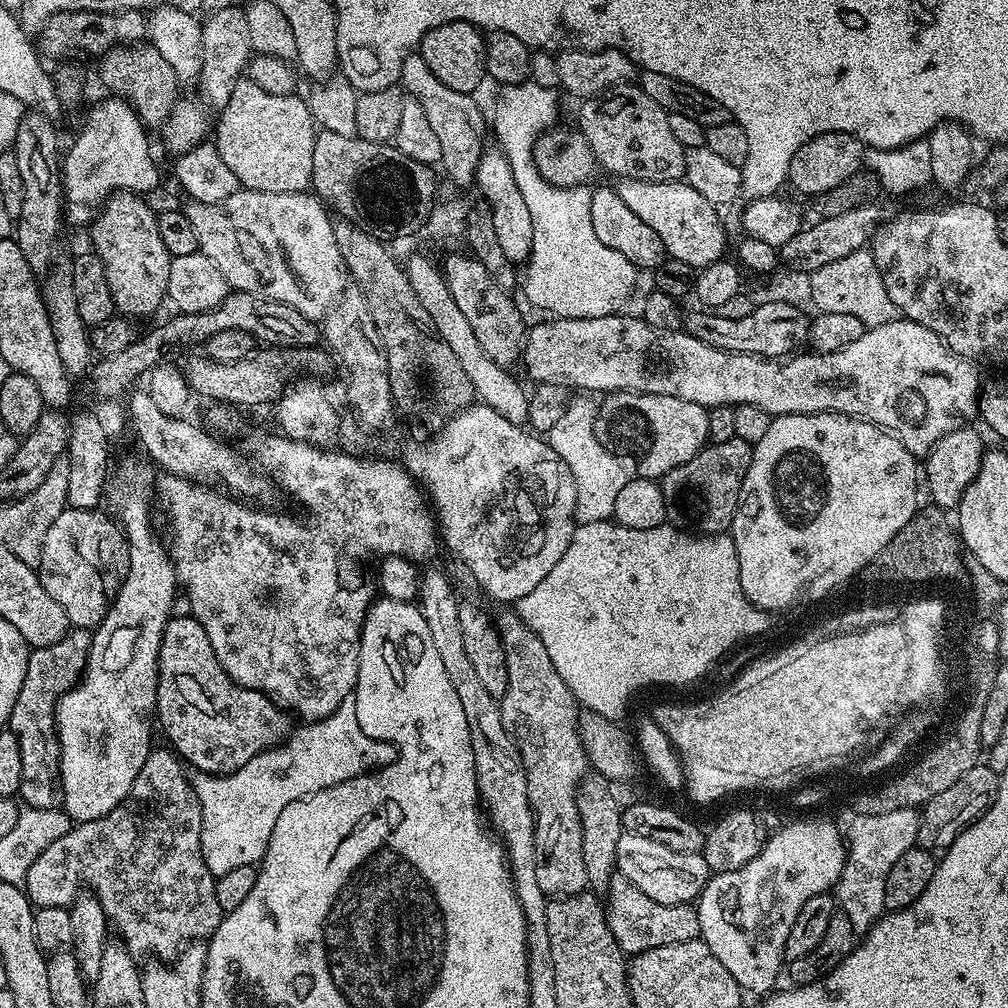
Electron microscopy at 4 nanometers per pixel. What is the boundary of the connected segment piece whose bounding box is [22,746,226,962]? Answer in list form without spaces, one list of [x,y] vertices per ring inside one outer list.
[[[153,747],[151,754],[146,758],[146,762],[142,762],[142,770],[138,770],[138,778],[134,778],[134,786],[130,790],[130,794],[117,808],[110,810],[110,814],[85,824],[76,824],[69,832],[62,834],[62,838],[58,838],[58,842],[50,842],[50,846],[46,846],[46,850],[42,850],[42,854],[38,854],[38,858],[34,858],[34,866],[30,866],[22,887],[28,893],[28,899],[37,909],[44,907],[68,908],[75,902],[76,897],[81,895],[83,888],[80,887],[85,884],[88,887],[85,889],[90,890],[91,895],[100,899],[100,905],[104,913],[107,914],[111,927],[115,931],[117,928],[124,935],[120,935],[122,943],[134,957],[152,956],[148,958],[155,958],[160,962],[171,962],[180,955],[185,946],[191,945],[193,942],[204,942],[211,938],[214,930],[218,930],[218,926],[226,913],[218,906],[216,877],[212,875],[212,871],[208,869],[202,858],[202,806],[196,797],[193,781],[190,776],[188,780],[187,774],[184,773],[185,765],[175,751],[171,747],[163,747]]]

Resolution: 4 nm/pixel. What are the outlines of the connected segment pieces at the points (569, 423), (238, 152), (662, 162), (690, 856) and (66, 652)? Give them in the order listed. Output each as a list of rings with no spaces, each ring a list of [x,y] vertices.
[[[569,399],[562,410],[562,418],[554,422],[554,426],[546,434],[548,445],[570,466],[570,474],[574,478],[576,491],[577,525],[590,522],[612,520],[614,502],[618,498],[622,486],[630,478],[630,469],[623,460],[619,460],[596,436],[597,405],[588,400]]]
[[[247,78],[237,80],[230,90],[230,98],[219,109],[220,121],[214,124],[214,143],[241,188],[290,194],[303,192],[311,185],[318,128],[309,101],[298,97],[269,94]]]
[[[621,82],[607,92],[583,101],[580,108],[580,125],[578,131],[586,138],[592,151],[593,161],[600,164],[608,172],[613,172],[616,178],[625,180],[645,180],[646,182],[680,182],[684,180],[684,154],[685,149],[674,138],[670,130],[668,113],[650,94],[646,94],[640,87],[632,82]]]
[[[626,831],[618,838],[616,867],[619,875],[634,882],[642,894],[663,904],[692,904],[710,879],[708,863],[700,852],[670,850],[662,842],[650,842],[650,838],[638,838],[638,834]]]
[[[72,628],[54,646],[32,648],[26,670],[20,677],[18,702],[12,704],[7,727],[16,735],[18,750],[22,750],[22,782],[19,799],[33,808],[55,808],[61,803],[60,743],[56,737],[56,703],[80,683],[90,654],[92,632],[87,628]]]

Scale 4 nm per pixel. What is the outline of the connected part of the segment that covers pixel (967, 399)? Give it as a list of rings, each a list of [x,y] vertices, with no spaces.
[[[617,314],[614,316],[603,316],[602,318],[544,318],[541,324],[536,324],[527,329],[524,338],[524,351],[522,353],[522,368],[528,371],[528,376],[536,384],[563,384],[569,389],[585,388],[588,392],[600,392],[607,394],[609,392],[645,392],[646,394],[666,394],[667,396],[677,396],[686,402],[701,404],[703,408],[717,408],[723,404],[746,406],[758,406],[766,410],[768,415],[775,418],[777,416],[789,416],[790,414],[810,414],[811,412],[841,412],[844,416],[855,416],[857,420],[867,420],[870,424],[877,424],[885,432],[890,432],[896,436],[906,450],[917,458],[927,457],[932,448],[939,440],[946,438],[954,430],[965,427],[972,419],[975,421],[978,416],[978,405],[980,403],[980,393],[982,391],[982,379],[980,380],[981,369],[965,356],[959,356],[952,352],[934,330],[926,330],[926,326],[918,326],[918,322],[897,318],[890,322],[870,328],[864,331],[862,338],[858,342],[850,342],[837,352],[822,352],[819,354],[793,354],[787,358],[769,358],[767,356],[755,356],[745,352],[727,352],[718,350],[714,346],[706,346],[706,342],[698,342],[689,332],[683,330],[671,332],[670,330],[654,330],[639,315],[624,316]]]

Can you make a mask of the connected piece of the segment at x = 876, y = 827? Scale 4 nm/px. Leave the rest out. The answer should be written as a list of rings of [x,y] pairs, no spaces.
[[[899,808],[886,814],[856,816],[853,821],[848,832],[846,828],[846,859],[834,895],[839,911],[850,918],[857,933],[863,934],[885,915],[886,878],[890,870],[894,870],[894,862],[898,862],[906,850],[917,847],[920,812],[915,808]]]

